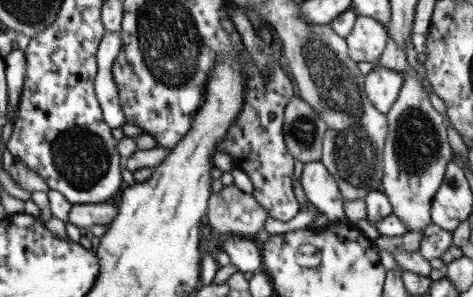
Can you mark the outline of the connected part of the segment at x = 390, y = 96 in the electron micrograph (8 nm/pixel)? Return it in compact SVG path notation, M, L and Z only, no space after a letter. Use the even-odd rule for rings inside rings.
M376 64L363 79L363 86L368 101L385 114L397 98L403 82L403 73L390 70Z

